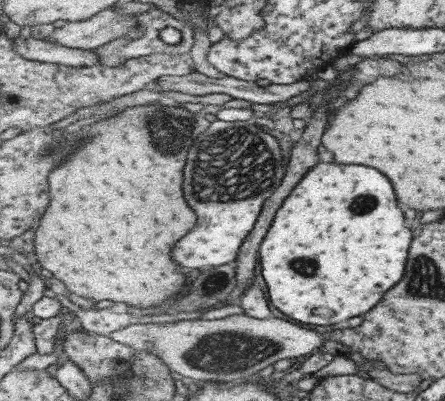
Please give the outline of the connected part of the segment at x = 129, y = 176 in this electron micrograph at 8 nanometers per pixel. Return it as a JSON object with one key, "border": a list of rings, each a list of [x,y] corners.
{"border":[[[165,100],[155,101],[144,106],[130,107],[118,113],[118,116],[114,116],[114,118],[108,118],[108,120],[94,124],[90,140],[78,152],[74,152],[64,162],[64,166],[54,170],[54,174],[50,176],[50,184],[54,190],[54,202],[50,206],[50,214],[46,214],[46,218],[42,220],[42,226],[38,228],[38,234],[35,238],[36,255],[42,267],[51,271],[72,292],[96,302],[102,302],[102,300],[125,302],[131,308],[142,310],[164,304],[166,300],[178,296],[188,282],[188,272],[178,272],[178,270],[182,270],[182,266],[174,262],[172,248],[186,234],[190,234],[190,230],[198,224],[198,214],[192,210],[192,206],[188,204],[186,194],[184,194],[184,170],[188,164],[186,160],[188,160],[190,146],[194,146],[194,142],[200,138],[200,134],[204,134],[204,131],[209,130],[212,126],[213,123],[206,120],[202,114],[190,112],[186,107]]]}

